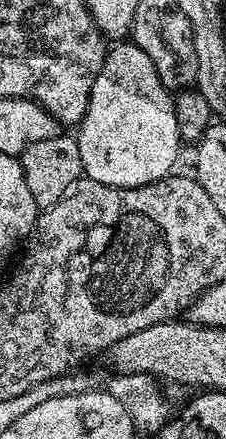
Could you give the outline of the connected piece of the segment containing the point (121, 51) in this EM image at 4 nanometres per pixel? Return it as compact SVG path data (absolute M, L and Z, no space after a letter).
M132 41L114 42L106 50L103 69L99 69L99 77L95 77L95 85L91 89L87 113L75 131L84 178L112 187L138 187L166 178L176 168L173 166L177 163L177 150L183 146L173 100L174 96L164 87L151 58L143 49Z

